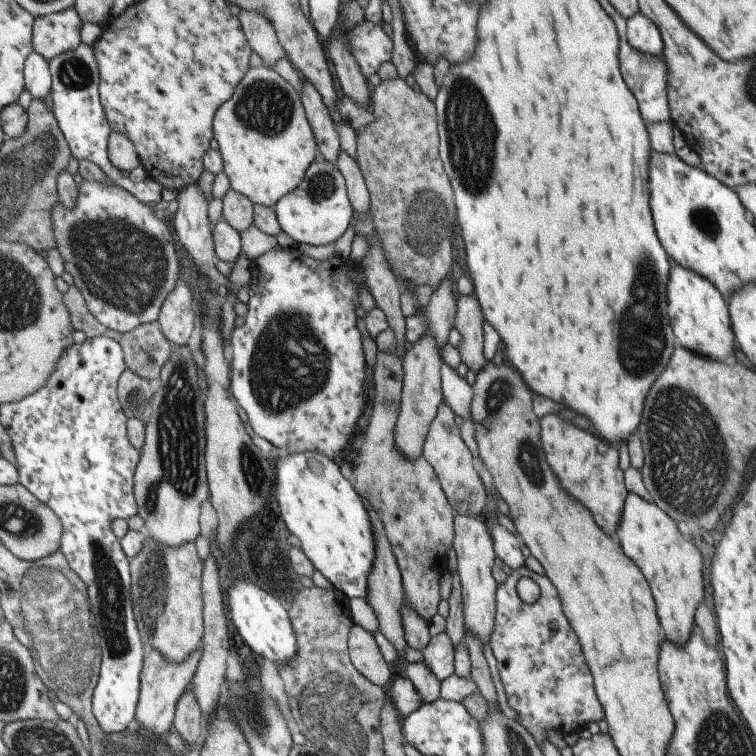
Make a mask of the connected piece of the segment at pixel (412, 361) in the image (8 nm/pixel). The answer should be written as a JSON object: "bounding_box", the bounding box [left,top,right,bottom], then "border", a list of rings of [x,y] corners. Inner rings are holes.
{"bounding_box":[392,335,442,460],"border":[[[424,335],[404,352],[402,357],[402,390],[392,440],[394,448],[406,459],[414,460],[422,455],[424,437],[442,402],[440,388],[441,352],[431,335]]]}

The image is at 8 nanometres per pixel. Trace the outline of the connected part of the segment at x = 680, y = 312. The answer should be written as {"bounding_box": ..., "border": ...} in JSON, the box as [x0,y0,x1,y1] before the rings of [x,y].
{"bounding_box":[666,261,735,361],"border":[[[671,261],[666,279],[666,314],[675,343],[713,361],[733,360],[735,342],[726,302],[711,282]]]}

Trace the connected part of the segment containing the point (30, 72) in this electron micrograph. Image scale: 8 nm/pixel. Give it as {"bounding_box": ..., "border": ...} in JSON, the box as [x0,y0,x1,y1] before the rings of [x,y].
{"bounding_box":[22,50,50,101],"border":[[[32,50],[24,61],[22,76],[24,89],[29,92],[33,99],[43,101],[47,92],[50,92],[48,62]]]}

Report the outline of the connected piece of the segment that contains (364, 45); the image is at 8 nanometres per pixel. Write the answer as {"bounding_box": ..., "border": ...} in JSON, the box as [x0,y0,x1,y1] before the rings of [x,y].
{"bounding_box":[344,20,392,80],"border":[[[363,20],[353,29],[347,30],[344,33],[346,34],[344,39],[348,41],[348,47],[351,50],[352,56],[359,66],[361,75],[366,80],[370,75],[376,73],[381,63],[390,61],[392,56],[392,41],[383,33],[381,26]]]}

